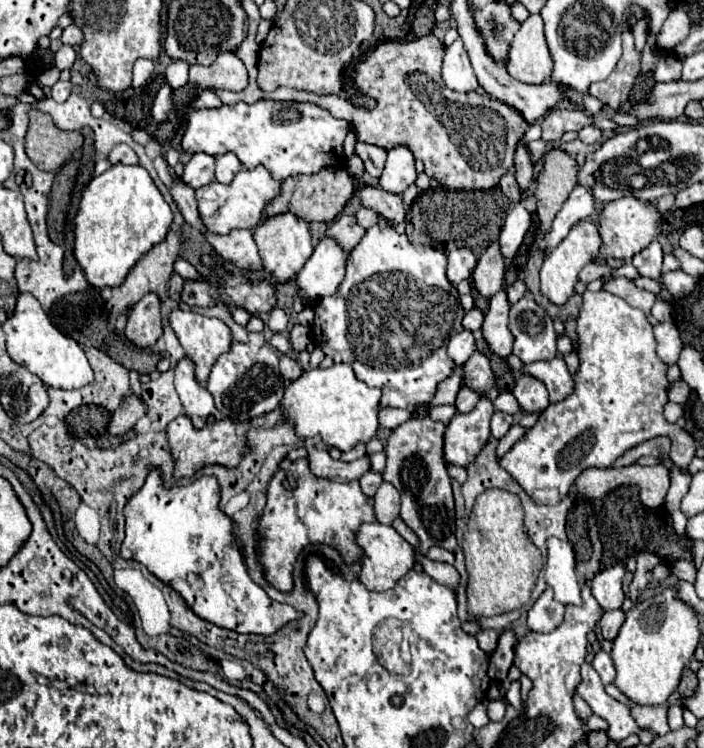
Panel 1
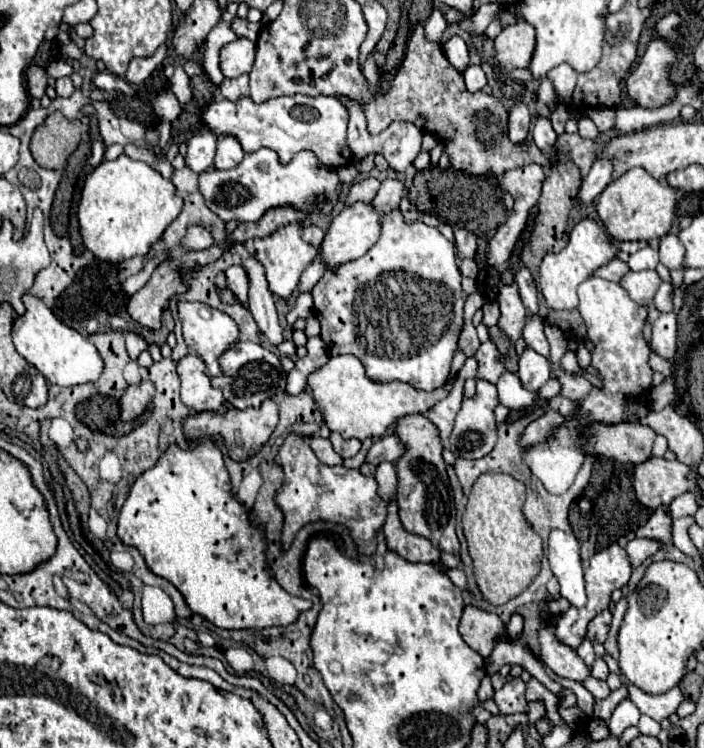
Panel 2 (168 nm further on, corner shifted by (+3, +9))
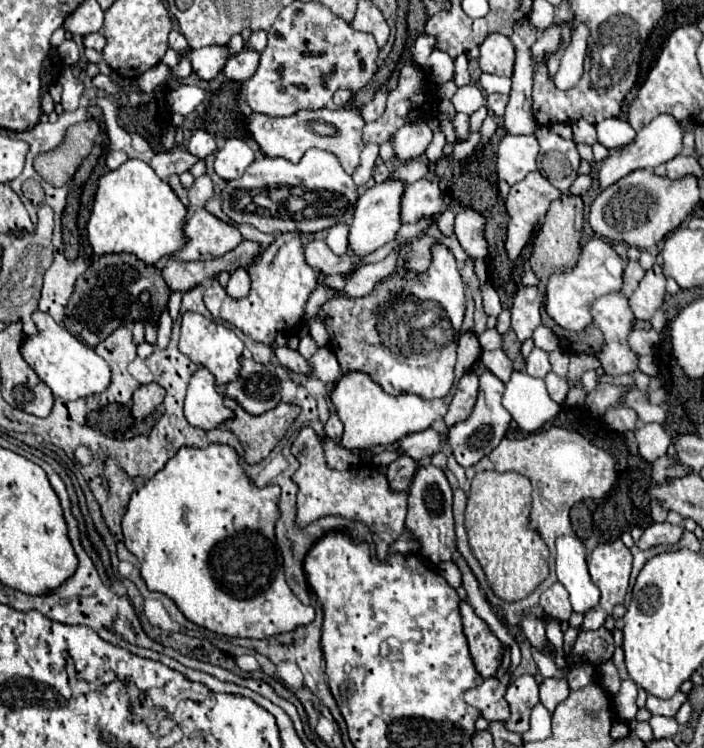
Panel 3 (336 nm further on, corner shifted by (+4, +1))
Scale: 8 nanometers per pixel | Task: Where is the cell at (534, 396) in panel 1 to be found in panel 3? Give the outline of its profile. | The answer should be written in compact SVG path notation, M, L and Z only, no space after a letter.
M535 348L529 358L527 358L527 372L531 376L537 376L537 378L545 378L547 372L551 372L551 364L549 364L549 356L545 350L541 348Z

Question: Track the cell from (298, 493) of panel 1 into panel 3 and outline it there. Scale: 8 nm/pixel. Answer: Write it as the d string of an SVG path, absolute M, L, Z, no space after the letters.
M303 428L293 442L293 454L301 462L299 470L293 474L293 480L299 484L297 494L297 526L307 526L309 522L323 516L343 516L349 520L365 522L377 544L377 558L385 560L391 544L407 530L405 514L407 514L407 492L391 490L387 476L381 474L373 466L355 466L347 472L339 472L327 466L323 456L323 440L315 434L313 428Z

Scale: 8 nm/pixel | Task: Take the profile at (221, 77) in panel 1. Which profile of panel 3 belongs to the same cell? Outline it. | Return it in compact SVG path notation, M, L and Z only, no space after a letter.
M243 50L237 56L233 56L233 58L227 60L223 72L231 80L245 82L245 80L249 80L255 74L257 66L259 66L259 52L255 52L255 50Z

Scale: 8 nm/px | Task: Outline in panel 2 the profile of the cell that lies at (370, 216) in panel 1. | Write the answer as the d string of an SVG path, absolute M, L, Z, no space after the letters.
M384 180L382 186L380 186L380 190L378 190L378 194L372 200L372 206L380 214L386 214L392 208L398 208L398 202L400 202L400 198L404 194L406 194L406 190L404 190L402 182L398 182L398 180Z

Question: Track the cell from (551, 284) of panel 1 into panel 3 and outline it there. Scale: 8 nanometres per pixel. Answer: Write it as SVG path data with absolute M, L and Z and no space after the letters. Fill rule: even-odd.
M593 238L587 244L583 244L581 248L581 258L577 262L577 266L571 272L563 272L563 274L553 274L553 278L549 278L547 284L547 300L545 300L545 308L547 314L565 330L573 330L573 332L581 332L587 330L589 326L593 326L593 316L591 316L591 304L611 292L619 292L623 286L623 272L625 272L625 260L617 256L617 252L613 250L611 244L607 244L601 238ZM613 256L613 272L607 268L607 258Z

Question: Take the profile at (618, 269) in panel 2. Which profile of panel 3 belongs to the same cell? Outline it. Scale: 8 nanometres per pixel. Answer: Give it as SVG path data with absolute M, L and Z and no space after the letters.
M629 260L627 270L625 270L625 286L621 288L621 294L631 296L631 292L639 286L643 276L645 276L645 270L639 266L639 262L637 260Z

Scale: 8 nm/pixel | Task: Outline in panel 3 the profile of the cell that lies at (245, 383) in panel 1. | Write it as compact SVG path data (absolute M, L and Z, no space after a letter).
M241 358L239 378L227 384L225 396L235 398L249 414L263 414L281 402L277 378L251 358Z

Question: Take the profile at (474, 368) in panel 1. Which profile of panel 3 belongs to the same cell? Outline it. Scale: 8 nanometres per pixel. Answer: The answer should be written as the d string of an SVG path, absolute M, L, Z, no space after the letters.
M501 348L499 350L491 350L491 352L483 352L481 362L485 364L485 368L489 368L503 382L507 382L511 372L513 372L513 362L507 358L507 354Z

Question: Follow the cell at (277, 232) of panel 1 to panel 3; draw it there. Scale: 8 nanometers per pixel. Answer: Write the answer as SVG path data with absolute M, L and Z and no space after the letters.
M299 232L279 234L275 242L267 250L263 250L259 260L253 262L247 270L251 276L251 292L245 298L231 298L218 280L213 278L213 282L203 294L203 302L207 310L213 314L213 318L221 318L237 326L241 332L267 346L275 342L275 336L279 332L287 336L295 336L299 332L297 326L305 318L303 314L305 314L307 298L317 288L317 274L313 274L313 270L305 266Z

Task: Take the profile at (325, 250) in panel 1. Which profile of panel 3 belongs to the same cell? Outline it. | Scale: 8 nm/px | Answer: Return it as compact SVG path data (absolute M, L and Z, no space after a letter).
M389 178L381 184L367 188L365 194L359 196L357 206L355 206L355 218L351 222L351 232L349 232L349 246L353 246L353 250L357 250L357 254L367 256L395 238L397 230L401 228L403 192L405 192L405 182Z

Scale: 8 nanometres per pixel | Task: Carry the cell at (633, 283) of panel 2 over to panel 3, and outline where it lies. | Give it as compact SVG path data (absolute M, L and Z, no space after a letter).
M655 264L651 270L645 272L645 278L641 280L639 288L631 294L629 306L639 322L651 320L655 310L663 304L665 298L665 276L661 272L661 266Z

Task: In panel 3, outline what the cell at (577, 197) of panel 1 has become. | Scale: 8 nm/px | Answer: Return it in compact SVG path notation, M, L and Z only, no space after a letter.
M659 114L655 116L649 126L641 128L635 136L635 140L619 150L615 150L613 154L609 154L609 158L603 160L601 168L599 168L599 182L601 182L601 188L607 188L611 184L615 184L619 178L627 176L629 172L637 170L637 168L657 168L659 164L665 164L669 160L673 160L677 154L681 154L683 150L683 136L685 136L685 126L671 114Z

